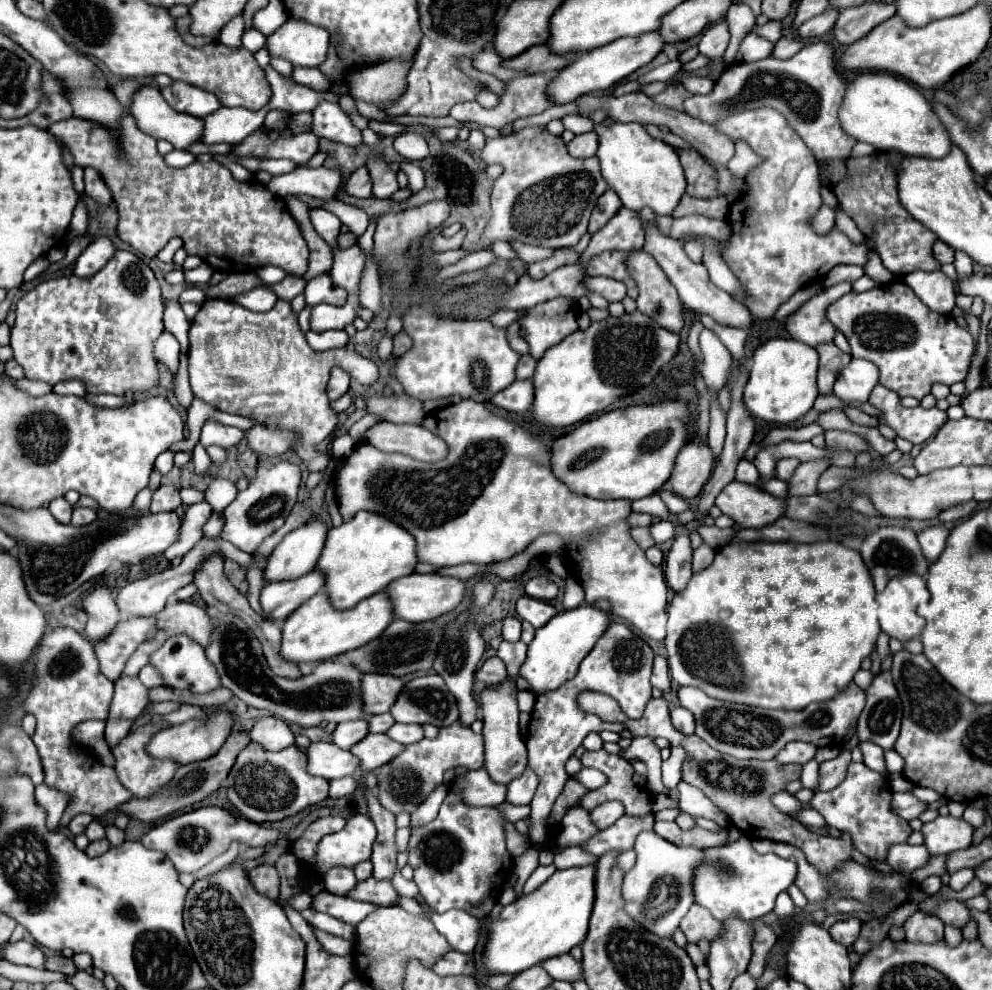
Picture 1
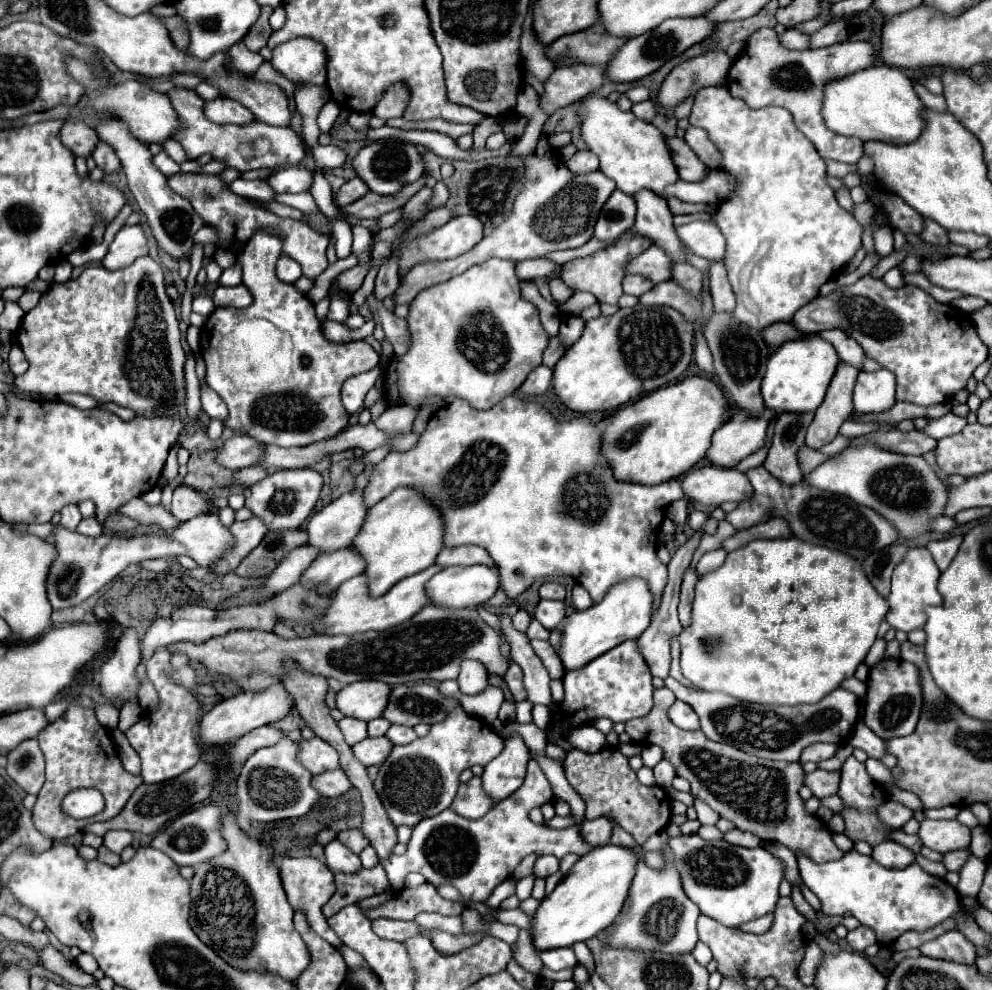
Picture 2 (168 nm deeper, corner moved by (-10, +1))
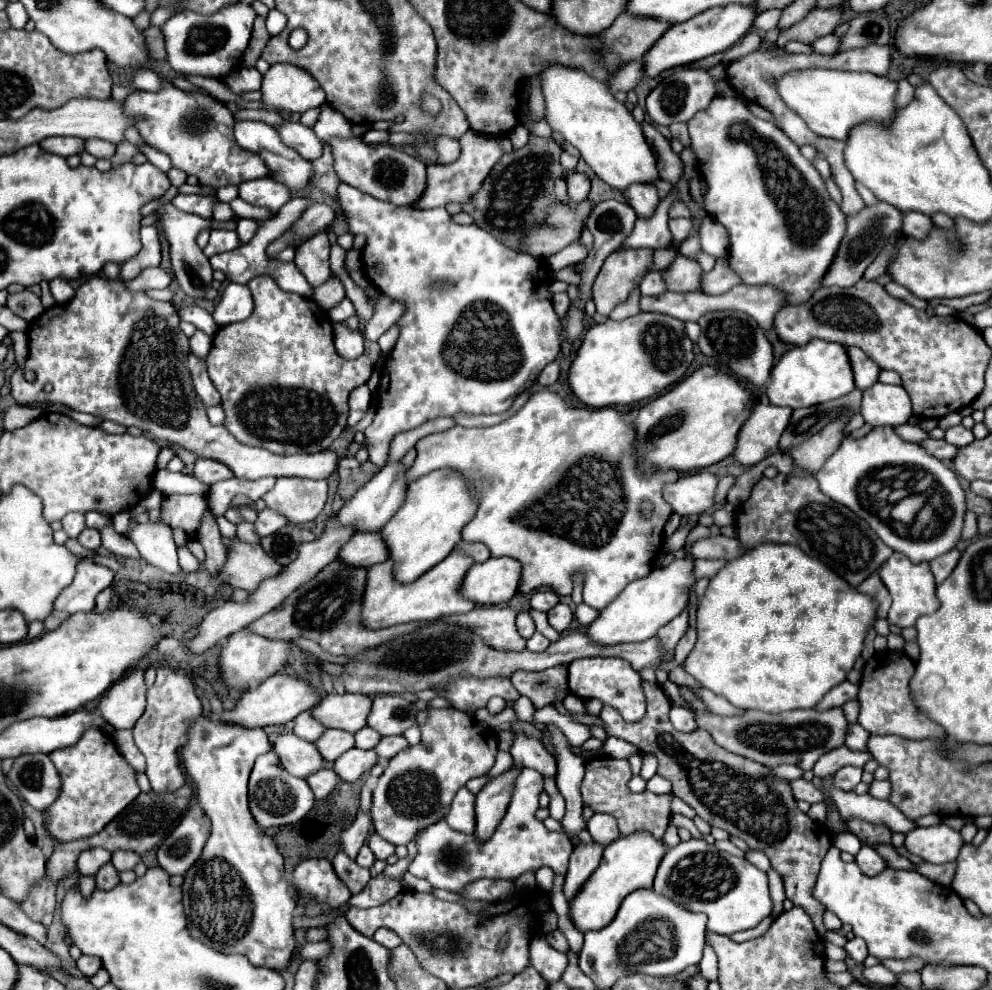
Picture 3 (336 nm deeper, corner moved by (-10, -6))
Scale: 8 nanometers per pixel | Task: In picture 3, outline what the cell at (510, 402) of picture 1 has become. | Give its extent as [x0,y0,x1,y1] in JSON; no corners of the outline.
[538,360,560,386]

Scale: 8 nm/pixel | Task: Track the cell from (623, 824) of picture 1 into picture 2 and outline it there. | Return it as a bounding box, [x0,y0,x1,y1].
[380,759,594,903]

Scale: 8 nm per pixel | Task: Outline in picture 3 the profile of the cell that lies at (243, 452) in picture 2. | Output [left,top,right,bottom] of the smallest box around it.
[194,458,232,486]

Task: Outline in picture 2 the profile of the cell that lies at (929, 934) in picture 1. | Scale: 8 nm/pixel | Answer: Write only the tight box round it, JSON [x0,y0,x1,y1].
[920,931,976,963]

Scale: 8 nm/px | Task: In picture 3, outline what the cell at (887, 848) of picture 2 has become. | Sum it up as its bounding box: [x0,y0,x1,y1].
[856,846,886,876]

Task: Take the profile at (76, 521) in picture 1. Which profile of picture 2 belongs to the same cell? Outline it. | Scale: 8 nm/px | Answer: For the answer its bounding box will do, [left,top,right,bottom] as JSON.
[76,517,104,537]

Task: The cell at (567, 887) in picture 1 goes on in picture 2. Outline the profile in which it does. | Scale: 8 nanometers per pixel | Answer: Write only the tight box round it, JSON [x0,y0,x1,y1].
[530,843,638,953]

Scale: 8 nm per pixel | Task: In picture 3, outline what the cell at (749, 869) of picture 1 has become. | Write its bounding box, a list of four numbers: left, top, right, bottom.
[654,838,772,936]

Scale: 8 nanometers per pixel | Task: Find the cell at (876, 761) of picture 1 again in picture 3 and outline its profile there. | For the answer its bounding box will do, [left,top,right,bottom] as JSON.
[846,724,868,750]

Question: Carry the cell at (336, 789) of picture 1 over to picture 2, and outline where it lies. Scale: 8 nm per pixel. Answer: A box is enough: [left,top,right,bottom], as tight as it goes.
[312,769,352,797]

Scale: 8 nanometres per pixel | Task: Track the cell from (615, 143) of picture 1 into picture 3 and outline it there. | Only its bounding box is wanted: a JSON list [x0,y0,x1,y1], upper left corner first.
[538,64,658,190]

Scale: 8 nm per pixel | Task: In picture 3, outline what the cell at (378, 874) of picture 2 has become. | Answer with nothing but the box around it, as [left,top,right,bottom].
[332,852,370,894]

